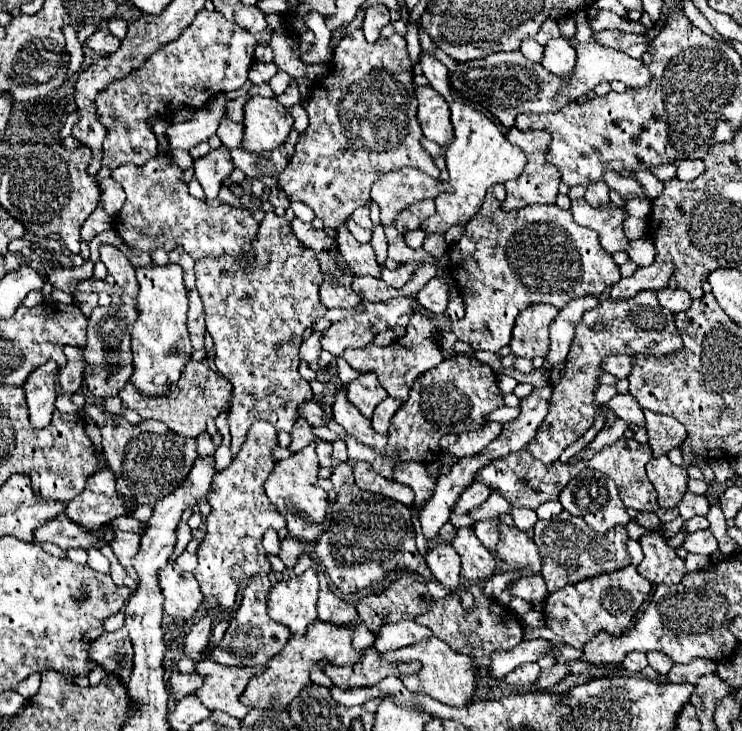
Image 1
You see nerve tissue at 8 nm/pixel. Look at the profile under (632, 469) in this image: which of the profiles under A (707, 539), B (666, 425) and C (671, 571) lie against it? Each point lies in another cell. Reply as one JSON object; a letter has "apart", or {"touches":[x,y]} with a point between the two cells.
{"A":"apart","B":{"touches":[650,449]},"C":{"touches":[647,510]}}

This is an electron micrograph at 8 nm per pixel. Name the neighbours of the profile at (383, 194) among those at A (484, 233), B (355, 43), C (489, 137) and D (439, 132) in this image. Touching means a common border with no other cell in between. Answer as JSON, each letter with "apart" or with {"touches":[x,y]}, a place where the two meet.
{"A":"apart","B":{"touches":[397,169]},"C":{"touches":[445,191]},"D":"apart"}

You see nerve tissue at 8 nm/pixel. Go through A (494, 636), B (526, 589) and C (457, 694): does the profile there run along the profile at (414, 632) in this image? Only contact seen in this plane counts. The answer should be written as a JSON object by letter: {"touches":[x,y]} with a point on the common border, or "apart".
{"A":{"touches":[425,626]},"B":"apart","C":{"touches":[407,645]}}

